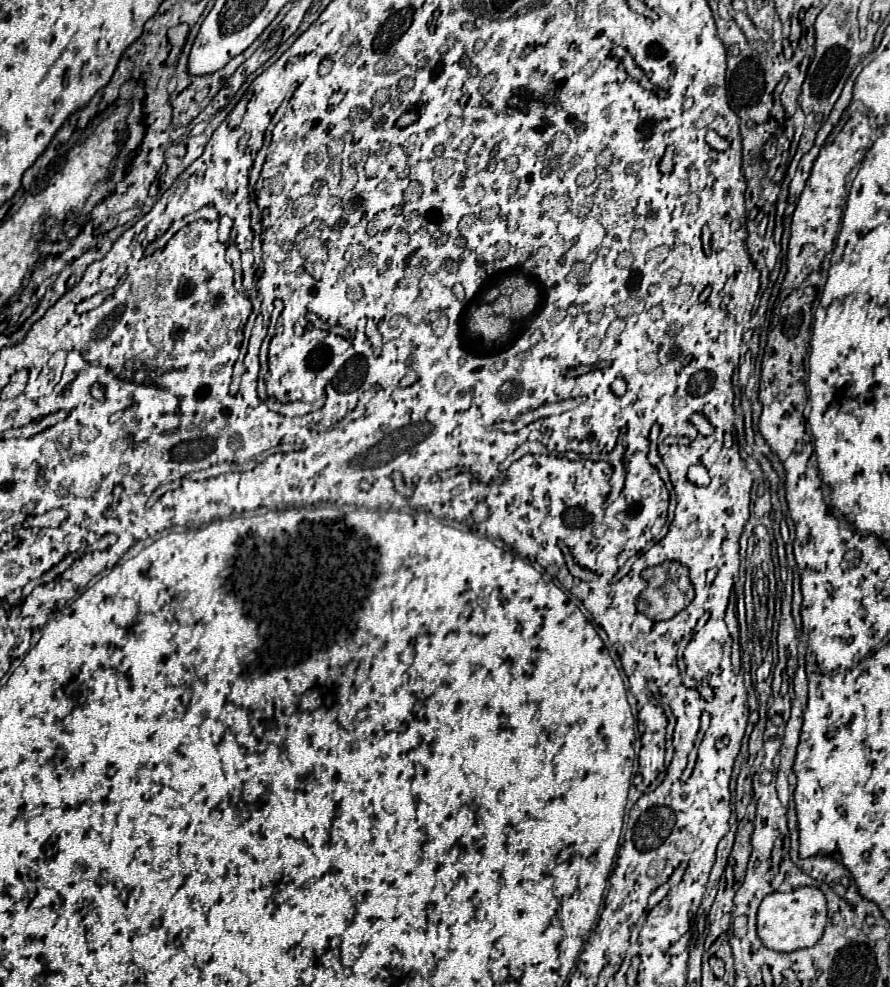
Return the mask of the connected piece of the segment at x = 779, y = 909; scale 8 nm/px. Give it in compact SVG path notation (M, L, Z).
M799 887L789 893L769 893L757 913L757 935L765 947L773 951L797 951L811 947L823 935L827 923L827 905L825 897L817 887Z

